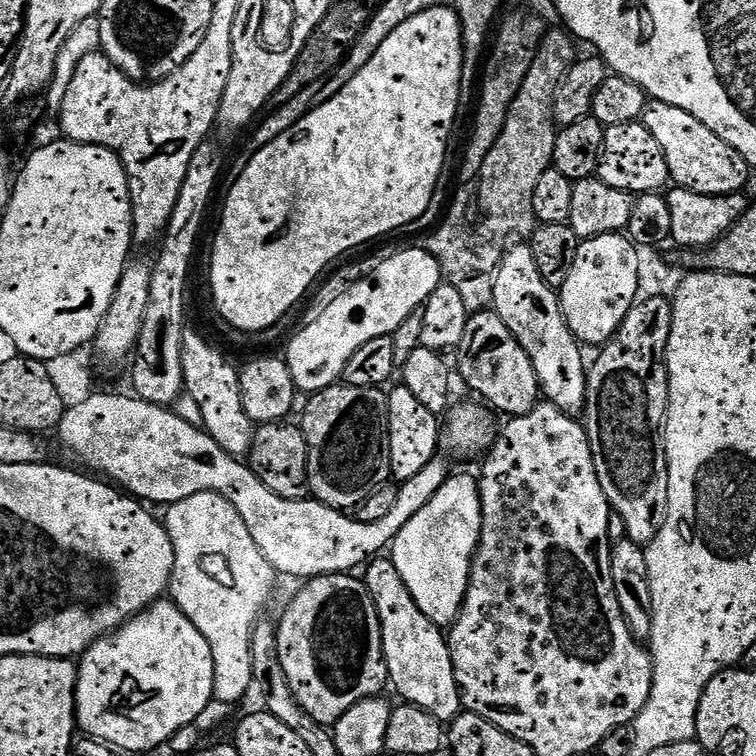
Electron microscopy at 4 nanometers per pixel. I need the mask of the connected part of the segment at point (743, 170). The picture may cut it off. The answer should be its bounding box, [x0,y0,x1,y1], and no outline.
[642,100,750,196]

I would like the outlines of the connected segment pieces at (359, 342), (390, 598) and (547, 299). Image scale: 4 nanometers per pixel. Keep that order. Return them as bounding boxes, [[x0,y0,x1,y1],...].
[[286,248,442,394],[362,558,462,722],[490,243,588,417]]

